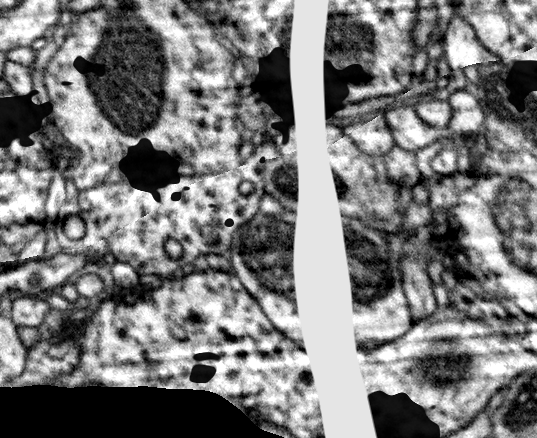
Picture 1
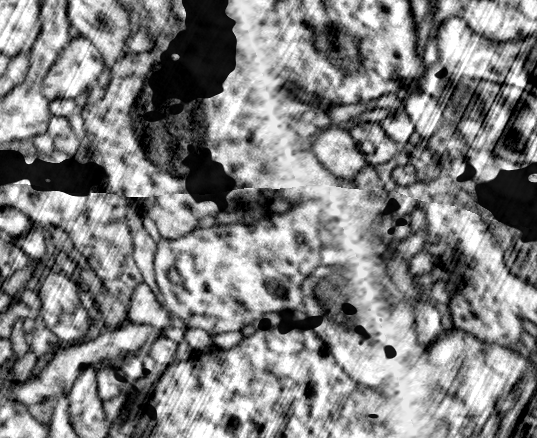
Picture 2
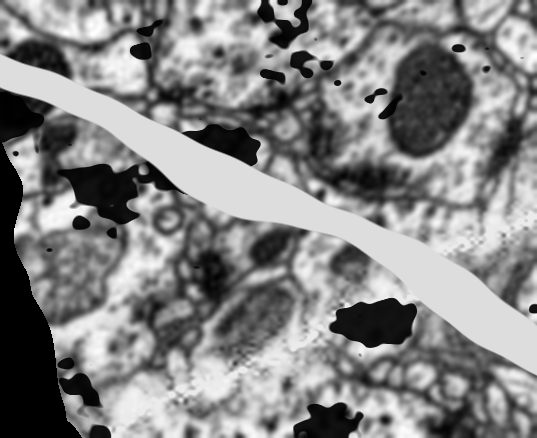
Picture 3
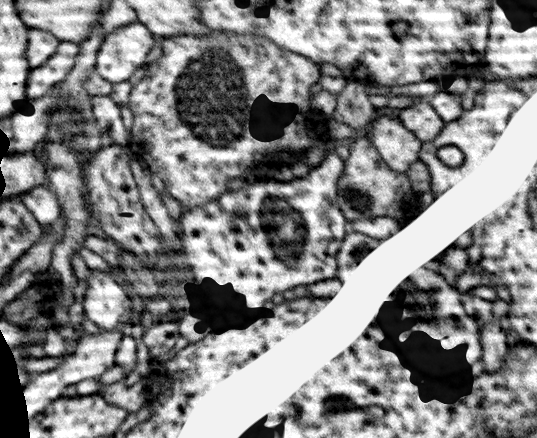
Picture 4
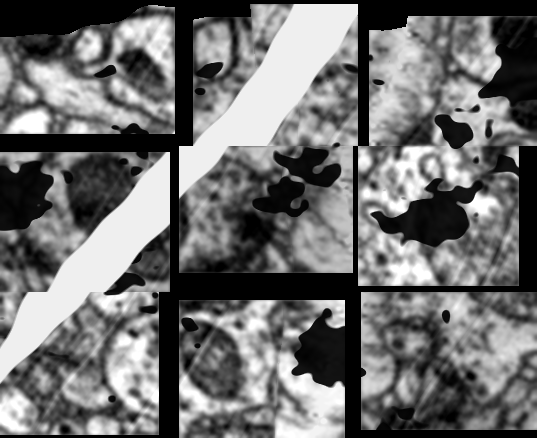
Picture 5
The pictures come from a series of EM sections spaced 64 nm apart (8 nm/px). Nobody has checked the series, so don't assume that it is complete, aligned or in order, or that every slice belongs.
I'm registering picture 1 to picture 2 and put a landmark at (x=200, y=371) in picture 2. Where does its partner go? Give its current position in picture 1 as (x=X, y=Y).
(x=122, y=309)

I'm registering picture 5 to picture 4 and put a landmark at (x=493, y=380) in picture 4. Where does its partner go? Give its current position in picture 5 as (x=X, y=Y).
(x=408, y=401)

